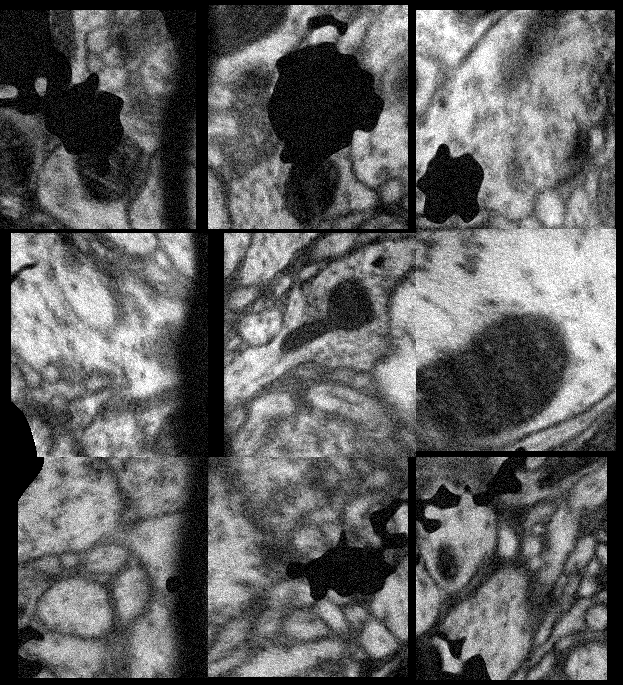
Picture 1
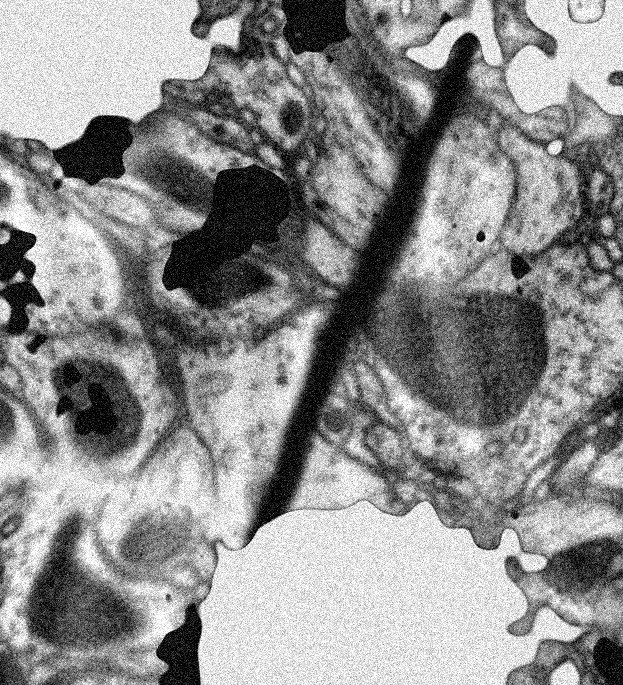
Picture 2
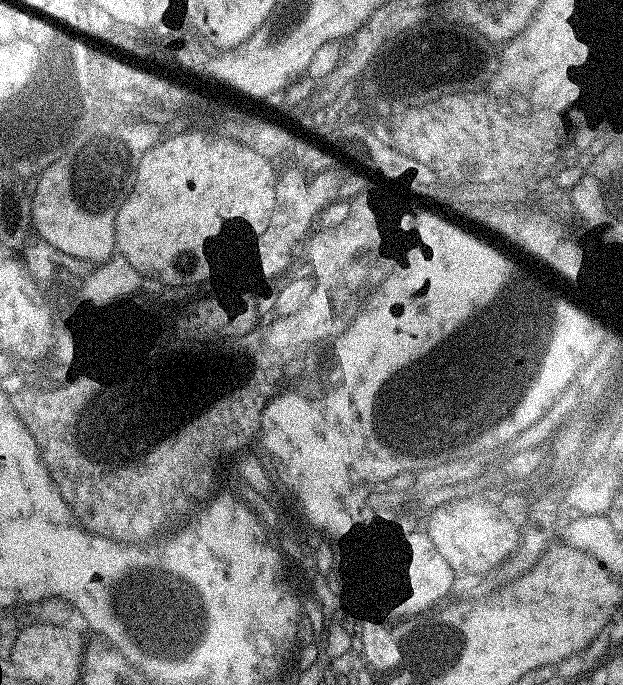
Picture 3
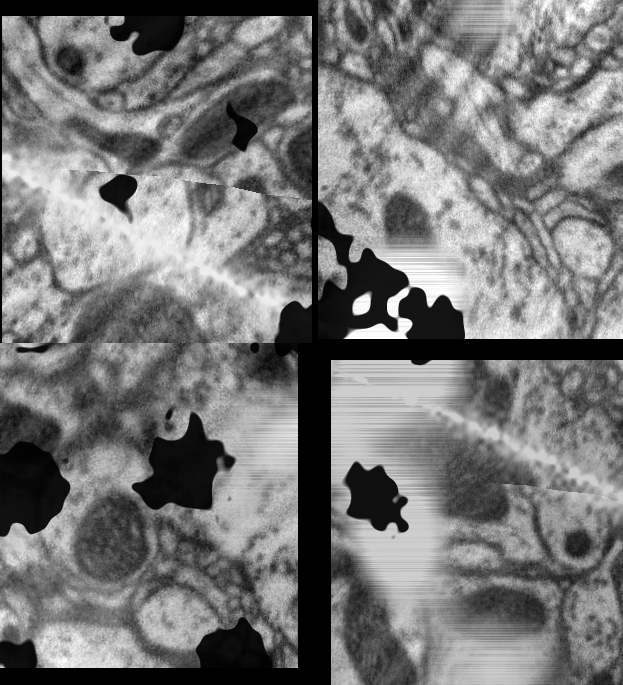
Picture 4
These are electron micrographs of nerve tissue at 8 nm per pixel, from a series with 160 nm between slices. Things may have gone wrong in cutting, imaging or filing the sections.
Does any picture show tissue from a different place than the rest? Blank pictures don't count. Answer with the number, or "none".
none

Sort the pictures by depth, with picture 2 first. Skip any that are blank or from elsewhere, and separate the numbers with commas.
2, 4, 1, 3

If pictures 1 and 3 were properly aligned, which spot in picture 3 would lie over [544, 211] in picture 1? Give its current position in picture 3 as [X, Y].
[542, 185]

